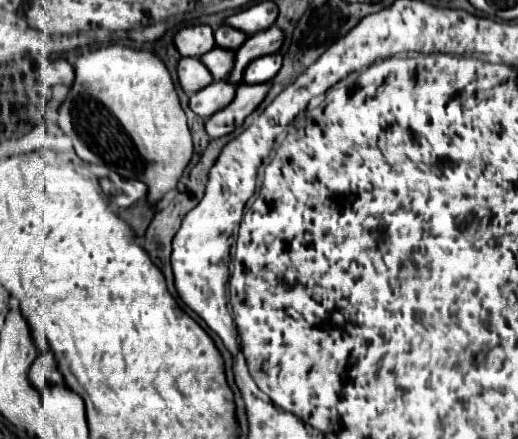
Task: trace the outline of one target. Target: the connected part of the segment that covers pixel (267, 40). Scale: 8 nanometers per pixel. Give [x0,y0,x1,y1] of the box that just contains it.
[227,26,285,84]

